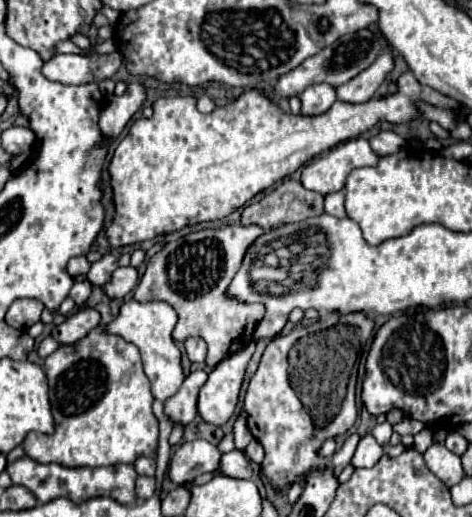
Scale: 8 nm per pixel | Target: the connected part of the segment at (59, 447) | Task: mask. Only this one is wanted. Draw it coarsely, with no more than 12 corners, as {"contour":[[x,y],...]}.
{"contour":[[97,326],[45,358],[37,462],[133,464],[159,422],[139,350]]}

